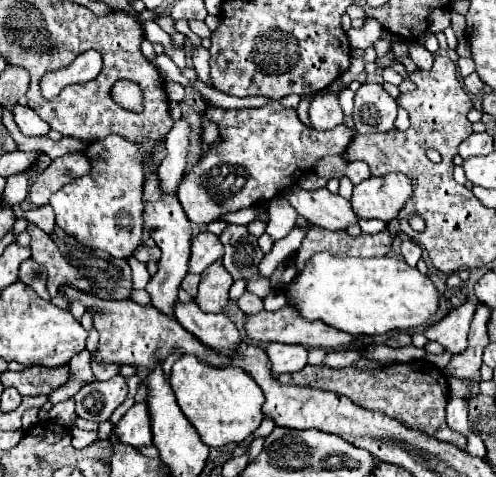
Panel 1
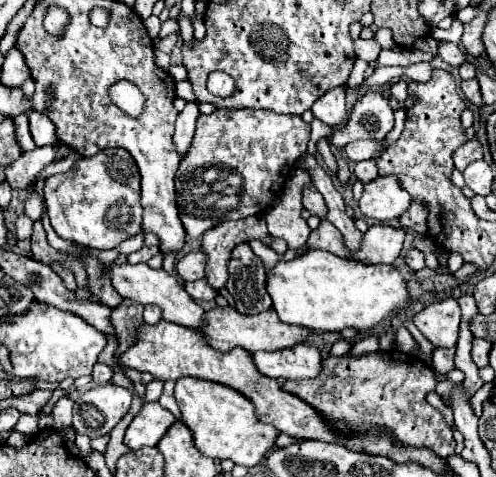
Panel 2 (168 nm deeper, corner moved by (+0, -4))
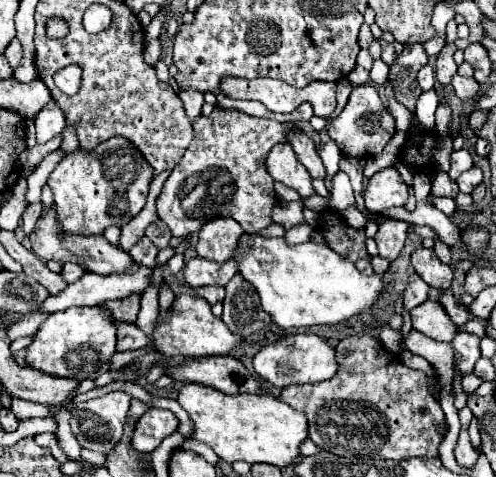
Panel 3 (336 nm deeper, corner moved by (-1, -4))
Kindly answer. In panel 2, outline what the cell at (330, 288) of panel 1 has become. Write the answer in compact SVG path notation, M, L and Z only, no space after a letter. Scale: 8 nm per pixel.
M314 248L292 260L278 260L278 264L266 274L266 290L272 296L278 318L284 324L322 332L340 332L350 326L368 330L394 312L402 312L408 304L406 282L394 266L364 266Z

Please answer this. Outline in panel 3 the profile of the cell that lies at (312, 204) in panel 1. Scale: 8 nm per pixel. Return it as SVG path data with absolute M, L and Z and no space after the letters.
M279 144L269 152L267 168L275 180L297 190L303 200L315 194L309 172L299 164L299 160L295 158L295 152L289 144Z

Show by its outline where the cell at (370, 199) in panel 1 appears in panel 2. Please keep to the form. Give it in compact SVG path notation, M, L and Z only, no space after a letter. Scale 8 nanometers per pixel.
M378 176L372 182L364 186L362 198L360 198L360 210L362 216L386 222L392 218L398 218L402 212L410 206L410 194L402 190L402 184L394 176Z

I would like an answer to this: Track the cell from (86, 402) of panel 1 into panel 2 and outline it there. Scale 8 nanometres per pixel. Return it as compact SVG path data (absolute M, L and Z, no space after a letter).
M104 384L90 388L74 402L72 428L88 438L106 436L126 416L130 404L132 392L122 386Z

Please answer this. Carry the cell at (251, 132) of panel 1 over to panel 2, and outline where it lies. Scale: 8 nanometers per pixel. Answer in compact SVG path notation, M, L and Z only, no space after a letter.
M214 110L208 116L200 116L192 146L174 176L176 206L186 236L200 238L208 228L214 228L226 220L242 220L268 210L274 202L272 198L282 192L284 180L290 176L292 166L306 152L308 140L308 124L300 116L292 114L282 116L272 110Z

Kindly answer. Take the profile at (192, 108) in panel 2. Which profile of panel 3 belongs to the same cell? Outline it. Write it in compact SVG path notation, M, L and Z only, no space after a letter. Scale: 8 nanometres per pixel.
M181 90L179 98L185 106L185 112L189 116L189 120L193 122L197 116L201 116L201 106L203 106L203 94L197 90Z

